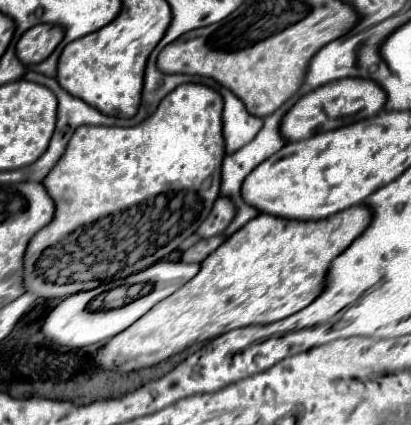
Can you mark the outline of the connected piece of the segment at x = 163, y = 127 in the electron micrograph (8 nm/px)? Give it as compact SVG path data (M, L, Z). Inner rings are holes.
M183 84L183 86L177 86L171 94L167 94L159 102L157 110L137 126L131 126L131 128L119 128L119 126L83 126L83 128L77 128L75 136L71 136L71 140L67 144L67 152L63 152L57 166L51 168L51 172L43 180L43 186L45 186L47 194L53 198L57 208L55 208L53 220L31 238L31 242L25 250L25 258L23 258L25 292L37 294L39 298L65 298L65 296L71 296L71 294L77 294L83 290L91 290L91 288L99 286L103 280L111 278L113 274L115 274L115 280L127 278L129 274L141 272L141 270L149 268L151 264L159 262L169 252L177 250L177 246L187 236L191 236L199 228L199 224L207 218L215 198L219 196L221 160L225 154L225 144L223 144L223 134L221 134L221 110L223 110L223 98L213 88L203 86L203 84ZM49 284L57 284L55 290L49 290Z

